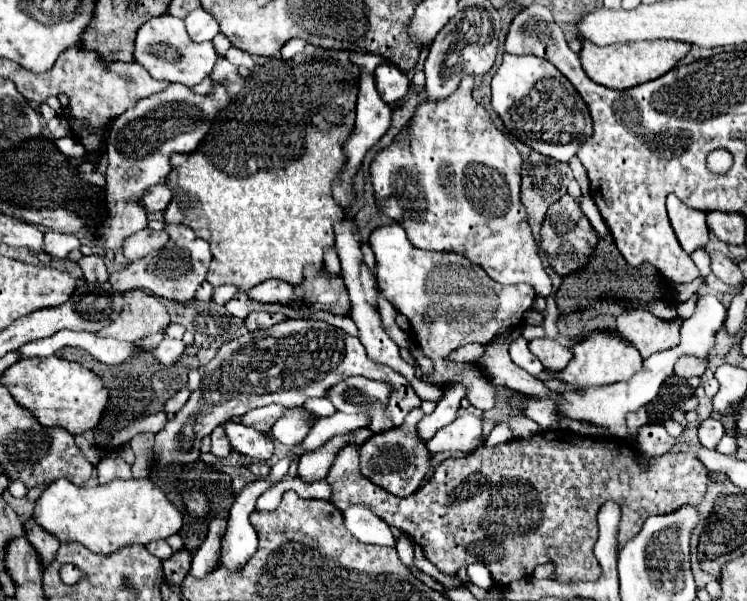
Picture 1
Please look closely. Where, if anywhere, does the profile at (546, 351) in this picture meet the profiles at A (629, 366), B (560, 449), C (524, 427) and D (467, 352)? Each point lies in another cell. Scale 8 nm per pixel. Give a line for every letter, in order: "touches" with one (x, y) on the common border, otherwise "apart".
A: touches (569, 360)
B: apart
C: apart
D: apart

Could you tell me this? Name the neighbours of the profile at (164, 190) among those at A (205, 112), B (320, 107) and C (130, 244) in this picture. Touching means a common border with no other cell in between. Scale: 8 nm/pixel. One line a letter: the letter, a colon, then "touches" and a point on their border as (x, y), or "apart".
A: touches (146, 194)
B: touches (172, 195)
C: apart

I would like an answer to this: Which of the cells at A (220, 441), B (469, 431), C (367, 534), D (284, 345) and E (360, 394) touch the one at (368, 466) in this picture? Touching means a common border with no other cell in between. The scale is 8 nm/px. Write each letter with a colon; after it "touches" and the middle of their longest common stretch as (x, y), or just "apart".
A: apart
B: touches (427, 448)
C: apart
D: touches (405, 416)
E: touches (382, 431)

